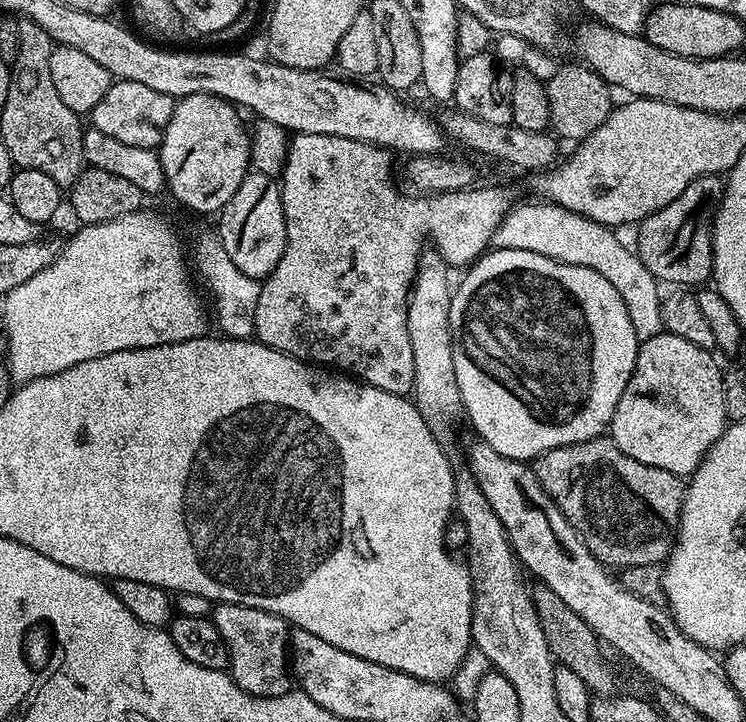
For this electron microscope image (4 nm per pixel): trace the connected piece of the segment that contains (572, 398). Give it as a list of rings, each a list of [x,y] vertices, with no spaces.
[[[498,247],[485,251],[465,272],[468,273],[461,278],[460,285],[455,285],[451,293],[449,328],[454,346],[454,374],[458,378],[460,402],[466,416],[468,412],[468,420],[476,431],[473,433],[490,446],[494,446],[498,454],[525,462],[535,461],[537,456],[558,446],[586,442],[593,440],[595,436],[605,435],[614,418],[618,398],[622,398],[622,390],[626,390],[626,382],[630,382],[630,374],[634,374],[634,362],[638,358],[641,340],[634,334],[626,302],[622,302],[622,294],[614,290],[614,286],[604,277],[604,273],[595,272],[586,266],[563,264],[554,258],[534,254],[534,250]]]

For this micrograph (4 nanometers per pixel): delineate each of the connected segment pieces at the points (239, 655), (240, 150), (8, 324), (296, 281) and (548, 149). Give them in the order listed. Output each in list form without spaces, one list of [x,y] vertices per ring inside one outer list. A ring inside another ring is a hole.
[[[217,603],[210,619],[226,642],[228,667],[233,682],[251,696],[281,696],[290,690],[290,625],[280,616],[254,606]]]
[[[190,94],[175,101],[158,155],[167,191],[172,191],[173,198],[182,207],[192,212],[216,214],[226,206],[226,202],[230,202],[230,198],[234,198],[234,190],[238,190],[250,171],[250,140],[246,135],[246,124],[244,128],[239,114],[237,105],[210,94]]]
[[[141,210],[131,212],[122,218],[114,218],[110,222],[101,224],[86,224],[72,236],[69,244],[65,243],[59,256],[50,266],[46,266],[30,282],[22,282],[10,294],[3,297],[4,304],[4,328],[8,331],[8,361],[6,367],[8,375],[16,382],[27,382],[46,378],[52,374],[58,374],[62,370],[70,370],[70,366],[78,366],[78,362],[90,362],[90,358],[102,358],[102,354],[114,354],[118,350],[134,350],[135,348],[149,348],[150,346],[162,346],[163,344],[177,344],[193,340],[195,336],[205,335],[204,308],[188,281],[188,272],[184,269],[184,252],[180,249],[180,240],[172,233],[172,228],[160,216],[152,212]]]
[[[297,132],[289,139],[288,157],[284,163],[284,170],[278,177],[282,214],[286,222],[286,246],[282,250],[282,258],[278,258],[278,266],[274,266],[272,273],[265,276],[260,284],[258,302],[254,306],[254,314],[252,315],[252,331],[259,343],[270,346],[282,354],[293,356],[309,364],[339,370],[341,373],[374,386],[378,390],[386,390],[390,394],[398,394],[399,396],[408,396],[416,386],[414,382],[414,350],[410,350],[410,334],[407,333],[408,294],[412,288],[416,268],[419,265],[420,253],[426,244],[424,239],[432,240],[431,247],[439,252],[448,266],[454,266],[454,264],[471,265],[489,247],[492,236],[509,208],[513,207],[514,200],[508,197],[508,192],[504,188],[476,188],[477,186],[469,186],[462,192],[405,194],[395,183],[391,184],[391,180],[394,180],[392,158],[394,156],[389,149],[379,148],[376,144],[367,144],[354,138]]]
[[[459,110],[451,111],[445,114],[444,120],[442,119],[443,131],[451,139],[453,136],[464,147],[470,148],[482,156],[489,156],[492,160],[501,160],[504,164],[513,164],[518,171],[528,172],[527,174],[545,171],[557,163],[557,141],[547,131],[531,132],[530,130],[522,130],[514,123],[494,126],[494,122],[482,122],[482,118],[474,118],[470,114]]]

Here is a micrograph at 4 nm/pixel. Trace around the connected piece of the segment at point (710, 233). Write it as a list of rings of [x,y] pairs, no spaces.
[[[720,176],[698,178],[690,182],[690,186],[686,186],[674,202],[670,202],[670,206],[656,212],[656,222],[654,218],[650,218],[650,222],[640,221],[635,229],[634,251],[642,266],[646,266],[654,278],[666,262],[684,262],[686,256],[692,254],[692,242],[698,232],[706,236],[706,244],[714,244],[714,217],[724,199],[724,185],[725,181]]]

